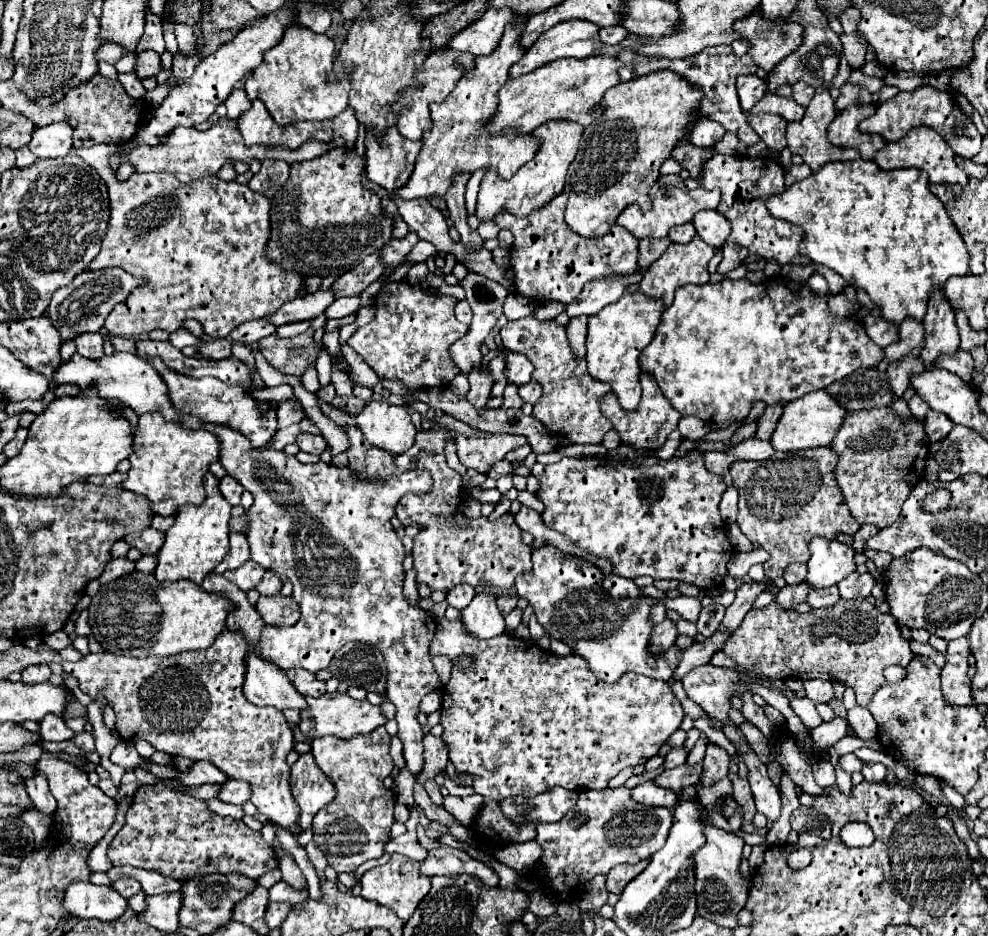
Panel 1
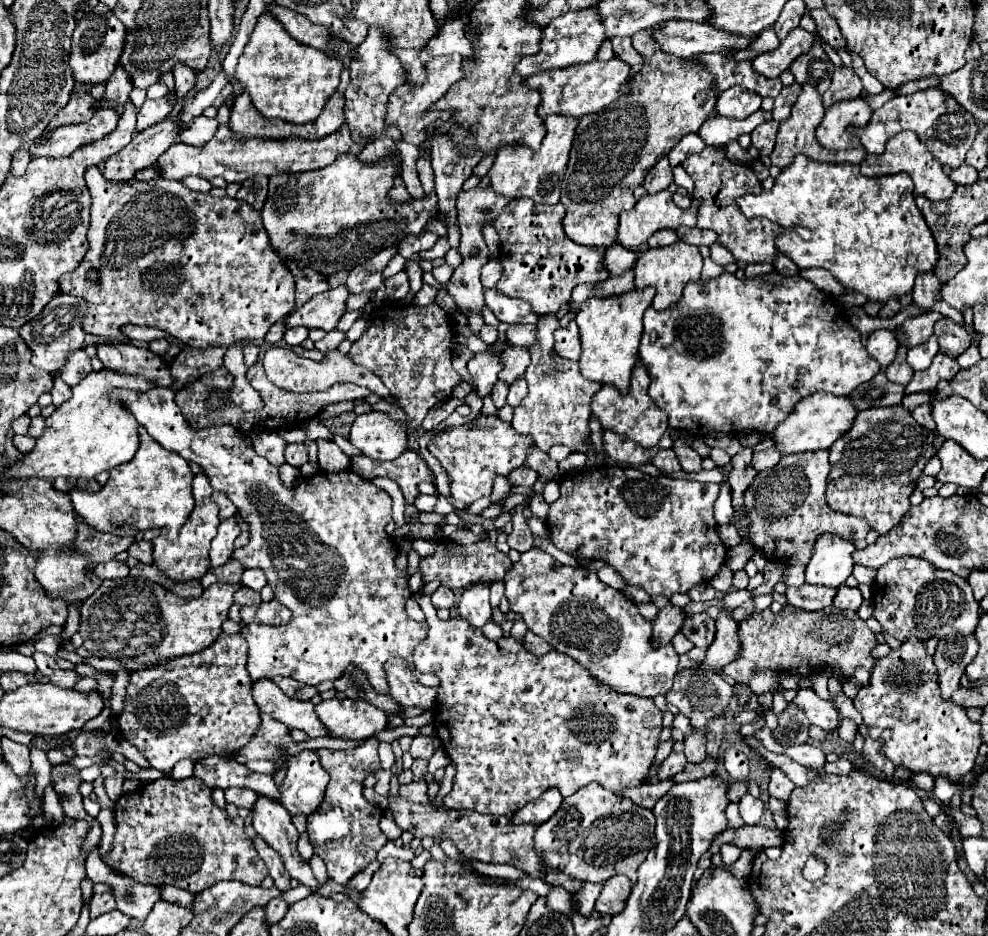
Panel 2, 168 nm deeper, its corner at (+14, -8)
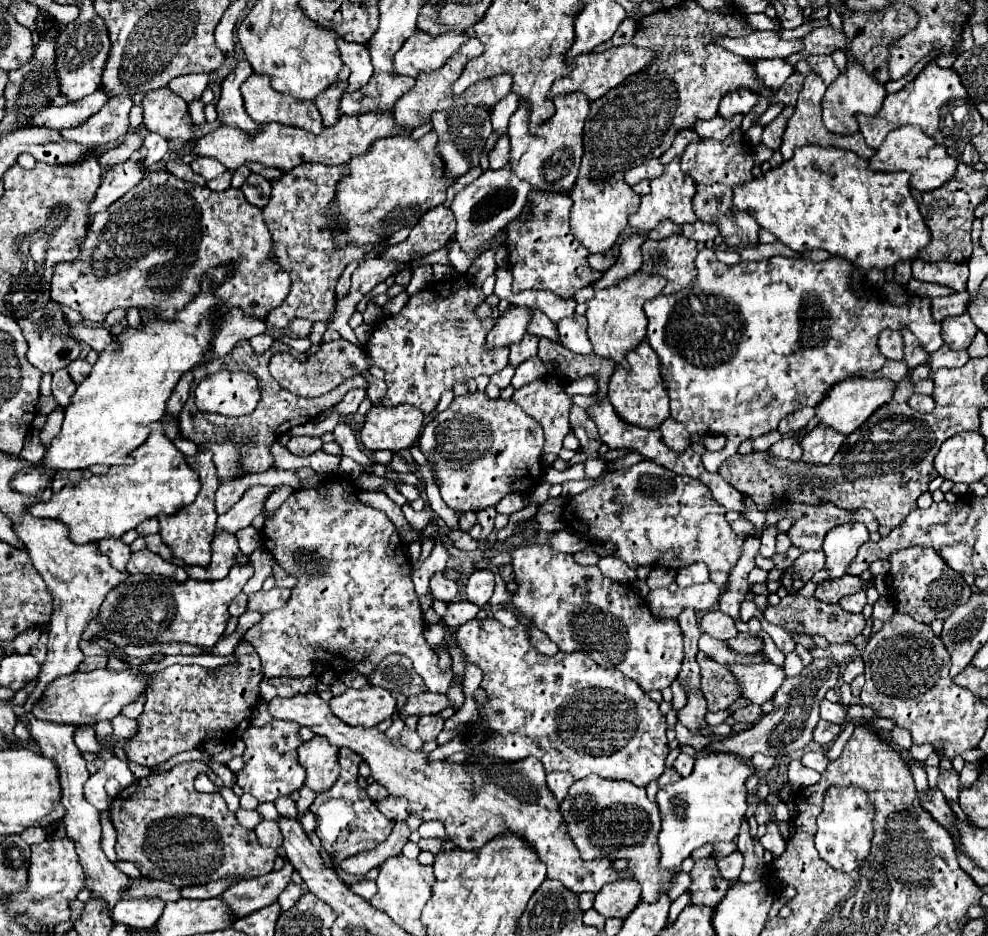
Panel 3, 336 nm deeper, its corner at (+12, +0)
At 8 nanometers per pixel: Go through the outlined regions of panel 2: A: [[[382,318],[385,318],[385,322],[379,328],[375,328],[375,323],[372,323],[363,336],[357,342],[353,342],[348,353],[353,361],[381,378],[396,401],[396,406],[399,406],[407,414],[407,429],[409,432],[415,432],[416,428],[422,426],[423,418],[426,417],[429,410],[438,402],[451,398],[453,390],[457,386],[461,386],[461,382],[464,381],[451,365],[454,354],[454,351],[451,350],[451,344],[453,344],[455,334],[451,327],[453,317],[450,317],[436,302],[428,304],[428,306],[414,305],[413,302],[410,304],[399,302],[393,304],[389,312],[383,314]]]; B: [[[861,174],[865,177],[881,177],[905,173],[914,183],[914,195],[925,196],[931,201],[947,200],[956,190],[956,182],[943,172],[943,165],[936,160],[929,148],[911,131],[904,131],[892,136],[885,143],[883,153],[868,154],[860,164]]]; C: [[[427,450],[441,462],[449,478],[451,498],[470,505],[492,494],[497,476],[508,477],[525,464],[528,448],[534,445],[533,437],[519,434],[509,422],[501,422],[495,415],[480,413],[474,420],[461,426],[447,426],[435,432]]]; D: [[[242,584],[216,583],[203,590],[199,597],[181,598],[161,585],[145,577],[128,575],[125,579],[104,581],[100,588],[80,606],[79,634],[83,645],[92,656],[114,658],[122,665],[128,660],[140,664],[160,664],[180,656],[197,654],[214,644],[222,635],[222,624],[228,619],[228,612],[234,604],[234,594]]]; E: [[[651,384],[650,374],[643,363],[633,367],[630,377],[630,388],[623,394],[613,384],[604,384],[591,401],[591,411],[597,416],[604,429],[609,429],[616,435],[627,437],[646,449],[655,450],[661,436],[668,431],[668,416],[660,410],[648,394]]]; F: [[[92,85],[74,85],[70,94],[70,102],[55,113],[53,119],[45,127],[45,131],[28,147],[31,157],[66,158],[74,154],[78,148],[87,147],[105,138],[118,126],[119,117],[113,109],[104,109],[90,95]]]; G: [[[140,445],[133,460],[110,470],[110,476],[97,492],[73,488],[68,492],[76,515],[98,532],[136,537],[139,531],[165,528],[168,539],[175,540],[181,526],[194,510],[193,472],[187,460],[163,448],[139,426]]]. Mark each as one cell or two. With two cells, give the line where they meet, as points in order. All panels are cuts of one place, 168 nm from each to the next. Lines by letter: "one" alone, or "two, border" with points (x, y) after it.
A: one
B: one
C: one
D: one
E: one
F: two, border (99, 104), (88, 120), (60, 125), (46, 138), (37, 144), (33, 144)
G: one

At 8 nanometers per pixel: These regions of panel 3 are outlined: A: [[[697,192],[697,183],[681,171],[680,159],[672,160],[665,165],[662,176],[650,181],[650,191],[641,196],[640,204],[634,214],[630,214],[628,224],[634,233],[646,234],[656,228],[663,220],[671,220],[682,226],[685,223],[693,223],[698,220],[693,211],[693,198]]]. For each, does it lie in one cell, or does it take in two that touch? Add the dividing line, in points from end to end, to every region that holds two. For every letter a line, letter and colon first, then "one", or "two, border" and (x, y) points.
A: one

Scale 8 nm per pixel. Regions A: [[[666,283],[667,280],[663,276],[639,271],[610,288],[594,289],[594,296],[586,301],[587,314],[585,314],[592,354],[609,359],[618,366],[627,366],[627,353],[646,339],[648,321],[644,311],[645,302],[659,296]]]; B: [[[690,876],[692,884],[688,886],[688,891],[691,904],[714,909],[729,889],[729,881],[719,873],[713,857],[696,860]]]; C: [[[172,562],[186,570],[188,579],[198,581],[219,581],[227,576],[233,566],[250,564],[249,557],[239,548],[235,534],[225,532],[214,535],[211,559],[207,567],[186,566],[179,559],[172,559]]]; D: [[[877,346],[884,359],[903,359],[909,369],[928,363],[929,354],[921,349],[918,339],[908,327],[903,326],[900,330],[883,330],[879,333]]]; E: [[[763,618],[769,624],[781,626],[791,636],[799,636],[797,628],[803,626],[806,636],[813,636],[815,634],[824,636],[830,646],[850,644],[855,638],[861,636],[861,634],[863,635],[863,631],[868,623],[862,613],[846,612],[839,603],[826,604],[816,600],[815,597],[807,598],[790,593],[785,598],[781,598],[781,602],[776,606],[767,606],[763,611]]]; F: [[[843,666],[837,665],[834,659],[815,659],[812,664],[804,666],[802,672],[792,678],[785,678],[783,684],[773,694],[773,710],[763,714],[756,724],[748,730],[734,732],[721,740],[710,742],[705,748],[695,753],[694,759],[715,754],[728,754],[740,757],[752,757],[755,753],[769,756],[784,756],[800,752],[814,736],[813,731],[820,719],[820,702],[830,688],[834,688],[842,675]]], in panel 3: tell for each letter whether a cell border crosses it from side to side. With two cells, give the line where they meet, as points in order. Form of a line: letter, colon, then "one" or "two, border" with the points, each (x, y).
A: one
B: one
C: one
D: two, border (899, 330), (903, 343), (903, 358)
E: one
F: one

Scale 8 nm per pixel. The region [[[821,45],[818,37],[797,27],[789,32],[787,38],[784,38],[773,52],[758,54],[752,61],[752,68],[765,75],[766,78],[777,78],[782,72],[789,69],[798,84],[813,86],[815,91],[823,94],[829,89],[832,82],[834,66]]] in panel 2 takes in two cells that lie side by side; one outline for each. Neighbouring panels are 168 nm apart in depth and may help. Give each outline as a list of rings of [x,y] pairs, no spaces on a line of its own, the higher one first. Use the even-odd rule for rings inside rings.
[[[797,27],[789,32],[787,38],[773,52],[758,54],[752,61],[752,68],[766,78],[777,78],[794,60],[812,50],[815,38],[813,34]]]
[[[816,37],[812,50],[794,60],[788,68],[798,84],[813,86],[819,94],[829,89],[834,73],[832,61],[821,45]]]

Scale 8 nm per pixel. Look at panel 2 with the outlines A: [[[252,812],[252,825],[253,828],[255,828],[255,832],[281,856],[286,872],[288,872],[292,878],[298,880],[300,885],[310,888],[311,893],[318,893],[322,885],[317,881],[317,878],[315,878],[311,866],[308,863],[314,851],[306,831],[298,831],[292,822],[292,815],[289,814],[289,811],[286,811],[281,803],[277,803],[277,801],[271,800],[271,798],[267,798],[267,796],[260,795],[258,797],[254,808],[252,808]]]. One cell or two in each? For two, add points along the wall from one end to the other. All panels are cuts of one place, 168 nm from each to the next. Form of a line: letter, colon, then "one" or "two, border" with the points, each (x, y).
A: two, border (301, 832), (297, 841), (297, 850), (307, 861)

